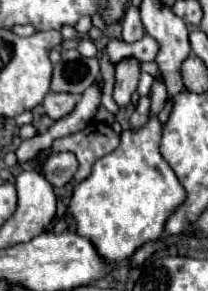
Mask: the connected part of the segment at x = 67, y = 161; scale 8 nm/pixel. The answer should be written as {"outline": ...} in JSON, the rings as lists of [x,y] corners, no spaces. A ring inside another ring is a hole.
{"outline":[[[62,152],[62,154],[54,154],[44,162],[36,162],[30,160],[22,166],[24,170],[36,170],[40,172],[52,186],[64,186],[70,182],[70,178],[74,176],[76,168],[78,168],[78,160],[72,152]]]}

